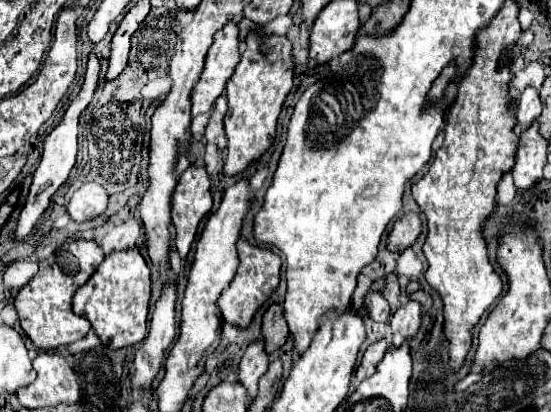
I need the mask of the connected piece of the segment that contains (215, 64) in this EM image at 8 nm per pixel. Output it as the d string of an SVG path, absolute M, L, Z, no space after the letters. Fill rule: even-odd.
M226 23L224 29L214 35L214 43L206 55L206 67L196 87L192 89L192 117L198 117L212 109L218 95L224 93L238 61L238 29L236 23Z

